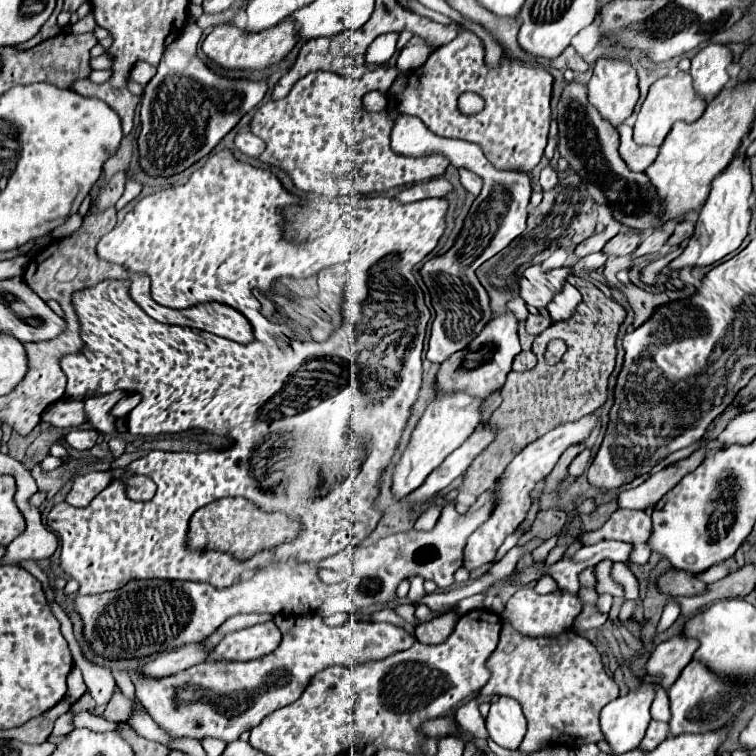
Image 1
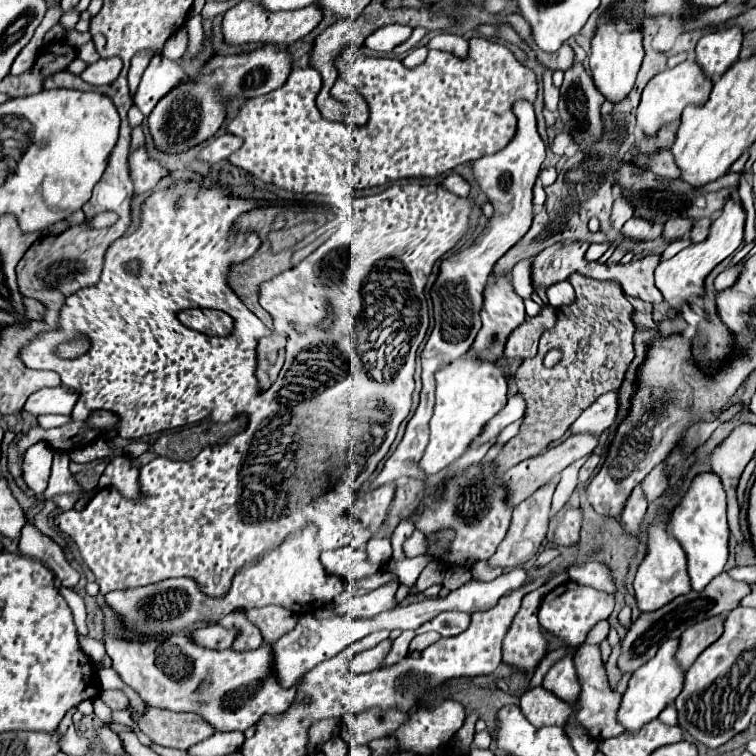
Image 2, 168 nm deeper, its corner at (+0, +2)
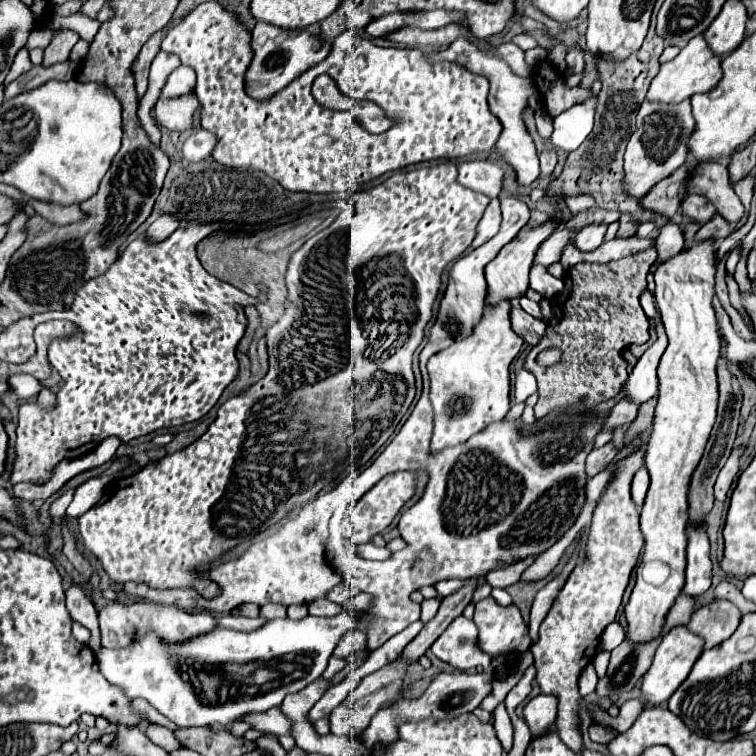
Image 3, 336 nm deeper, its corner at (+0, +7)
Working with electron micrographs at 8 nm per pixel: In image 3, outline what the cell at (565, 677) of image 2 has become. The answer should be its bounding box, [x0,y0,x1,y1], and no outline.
[529,450,643,752]

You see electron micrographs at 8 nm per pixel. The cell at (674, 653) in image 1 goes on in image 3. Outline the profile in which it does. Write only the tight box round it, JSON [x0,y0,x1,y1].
[687,600,741,648]

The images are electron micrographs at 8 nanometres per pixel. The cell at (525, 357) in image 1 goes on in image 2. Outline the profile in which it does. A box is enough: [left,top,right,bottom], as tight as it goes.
[505,305,557,359]

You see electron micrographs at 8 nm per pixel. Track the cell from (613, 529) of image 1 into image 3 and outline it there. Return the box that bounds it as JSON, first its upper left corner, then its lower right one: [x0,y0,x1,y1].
[631,468,649,506]

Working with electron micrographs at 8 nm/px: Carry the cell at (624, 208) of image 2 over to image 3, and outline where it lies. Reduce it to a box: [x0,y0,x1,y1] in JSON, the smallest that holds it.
[625,100,693,198]

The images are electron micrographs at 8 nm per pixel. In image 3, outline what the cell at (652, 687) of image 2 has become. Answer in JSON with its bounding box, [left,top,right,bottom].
[641,626,703,706]

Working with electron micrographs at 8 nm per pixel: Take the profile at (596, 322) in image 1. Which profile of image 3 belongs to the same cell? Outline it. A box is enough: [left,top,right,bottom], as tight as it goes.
[525,248,657,418]

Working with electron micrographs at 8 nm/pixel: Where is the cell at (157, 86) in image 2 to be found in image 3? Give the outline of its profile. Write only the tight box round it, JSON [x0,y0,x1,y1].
[161,66,195,96]

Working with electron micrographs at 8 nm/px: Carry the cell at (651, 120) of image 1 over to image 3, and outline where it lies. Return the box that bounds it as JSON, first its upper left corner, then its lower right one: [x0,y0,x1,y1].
[647,36,723,102]

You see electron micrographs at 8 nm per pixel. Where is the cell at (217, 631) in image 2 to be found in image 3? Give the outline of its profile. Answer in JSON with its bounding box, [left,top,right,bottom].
[219,616,265,630]

